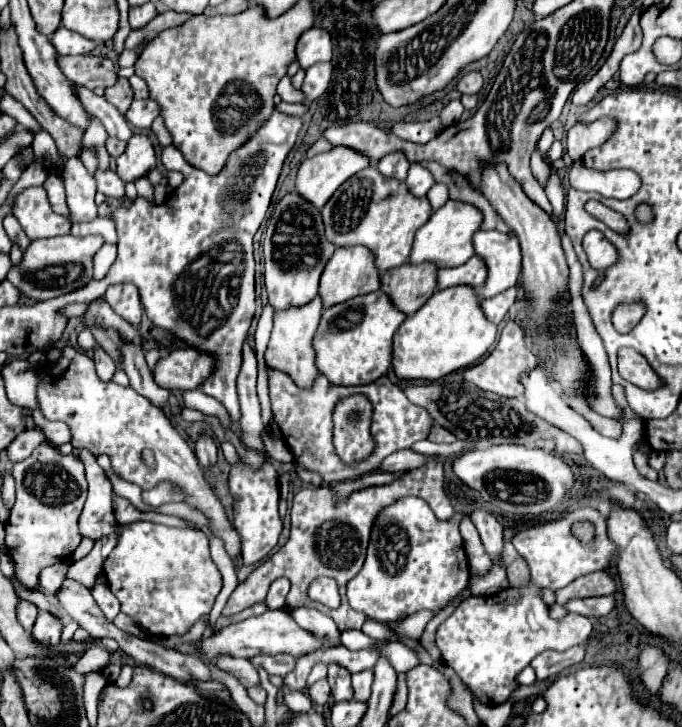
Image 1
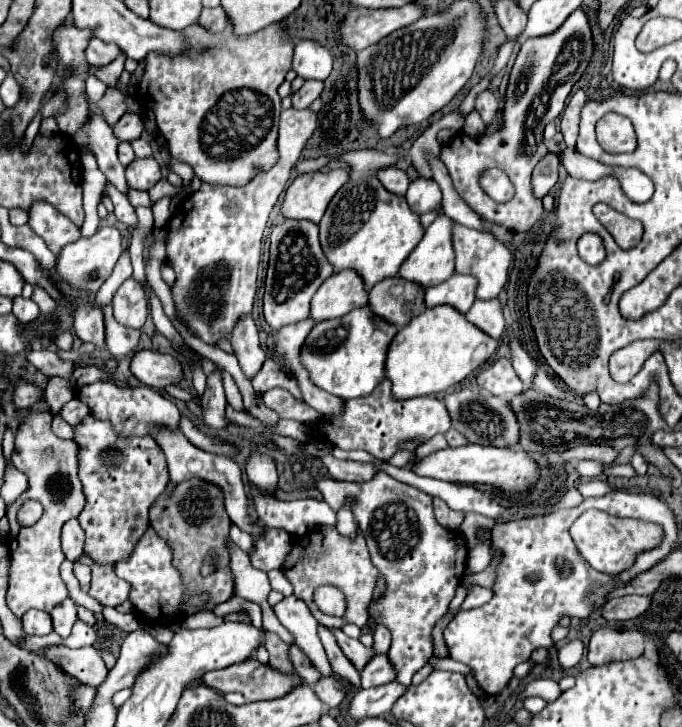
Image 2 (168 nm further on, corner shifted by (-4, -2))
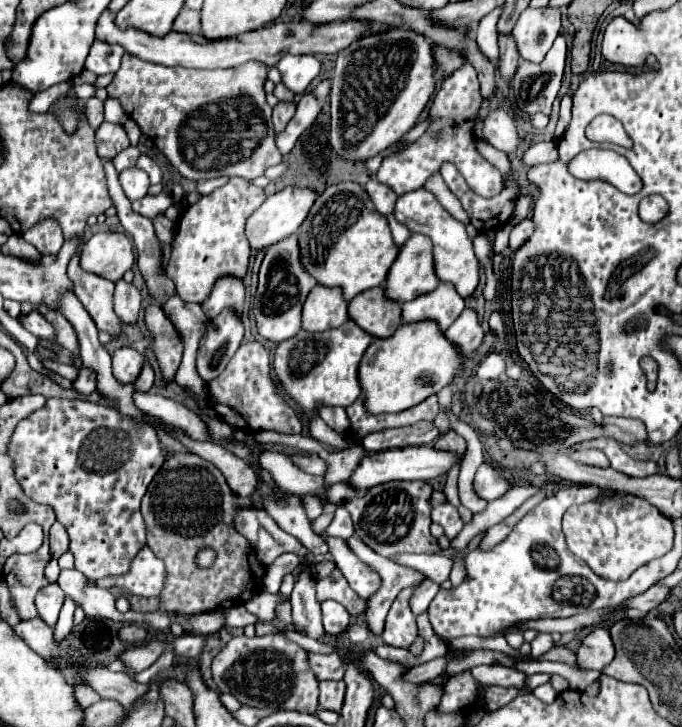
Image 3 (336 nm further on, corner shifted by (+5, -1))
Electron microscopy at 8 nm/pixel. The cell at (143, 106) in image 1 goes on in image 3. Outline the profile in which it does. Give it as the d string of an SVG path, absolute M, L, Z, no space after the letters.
M103 123L99 129L97 129L97 135L95 135L95 145L97 145L97 155L101 159L111 159L129 147L129 139L127 139L127 133L121 125L115 125L115 123Z

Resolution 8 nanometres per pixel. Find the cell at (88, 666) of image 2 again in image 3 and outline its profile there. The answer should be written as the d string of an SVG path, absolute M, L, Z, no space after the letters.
M93 667L83 673L83 679L87 685L91 685L103 699L119 701L125 709L135 703L135 699L141 699L143 693L147 693L147 685L141 685L133 681L125 673L113 673L105 667Z

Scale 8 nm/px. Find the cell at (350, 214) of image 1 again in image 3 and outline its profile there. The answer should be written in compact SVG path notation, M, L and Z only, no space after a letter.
M351 181L329 185L315 199L297 235L303 269L307 269L319 285L339 287L345 301L351 301L355 295L371 287L383 285L387 271L399 253L387 219L375 211L365 189Z

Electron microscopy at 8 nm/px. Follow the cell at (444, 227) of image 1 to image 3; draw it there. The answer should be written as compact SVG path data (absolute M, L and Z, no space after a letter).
M411 235L389 269L385 297L405 303L423 293L431 293L437 285L439 279L435 279L431 241L425 235Z

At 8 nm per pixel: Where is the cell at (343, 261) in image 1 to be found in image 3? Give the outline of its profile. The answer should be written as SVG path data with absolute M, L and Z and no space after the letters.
M315 285L303 303L303 323L301 327L311 333L327 331L339 327L349 319L347 301L341 295L341 289L331 289Z

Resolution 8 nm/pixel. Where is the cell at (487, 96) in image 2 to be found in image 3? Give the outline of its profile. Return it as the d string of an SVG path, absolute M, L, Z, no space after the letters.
M503 109L489 111L489 115L485 119L485 125L483 125L483 137L487 137L487 141L495 149L499 149L507 155L515 153L521 145L521 137L519 137L513 115L509 115Z

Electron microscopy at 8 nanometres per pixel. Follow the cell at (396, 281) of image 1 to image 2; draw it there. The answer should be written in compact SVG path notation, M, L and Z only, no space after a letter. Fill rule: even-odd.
M400 276L382 280L374 288L370 288L370 300L368 300L372 312L392 324L396 328L404 328L414 316L424 312L424 288L416 282L402 280ZM402 284L402 294L392 296L390 288Z

